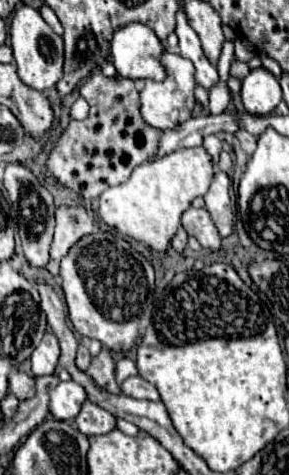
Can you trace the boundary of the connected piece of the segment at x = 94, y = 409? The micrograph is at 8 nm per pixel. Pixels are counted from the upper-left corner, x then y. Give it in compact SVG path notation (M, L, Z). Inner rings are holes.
M87 400L83 404L79 416L75 418L75 422L83 434L95 436L95 434L107 434L107 432L115 430L117 418L111 416L111 412L99 408L97 404L91 404L91 400Z

